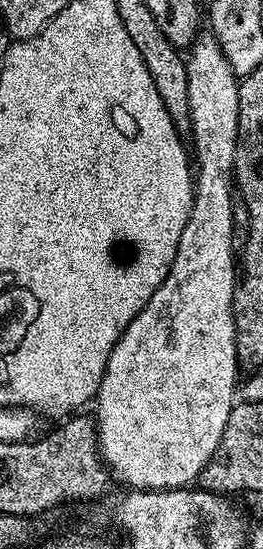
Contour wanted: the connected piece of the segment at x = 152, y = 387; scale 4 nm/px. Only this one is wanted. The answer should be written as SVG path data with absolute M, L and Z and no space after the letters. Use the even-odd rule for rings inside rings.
M212 34L199 35L190 45L185 57L188 74L188 110L190 111L190 127L188 135L194 139L192 158L196 163L196 179L194 181L194 204L190 208L188 222L184 222L184 234L180 234L180 242L176 250L176 258L164 278L164 282L152 294L148 306L136 314L136 318L124 330L124 334L116 342L112 354L106 363L102 381L98 387L96 405L96 427L98 429L98 446L103 461L113 479L122 484L130 484L134 490L161 490L163 488L184 488L193 485L201 477L204 466L212 458L216 446L220 446L220 434L224 434L224 426L228 426L228 414L234 409L234 383L238 380L240 361L236 350L236 330L234 326L234 285L236 283L236 249L232 246L232 206L236 202L236 185L234 182L234 155L236 154L236 138L238 137L238 97L239 77L235 76L232 66L228 66L228 58L220 50L218 40Z

